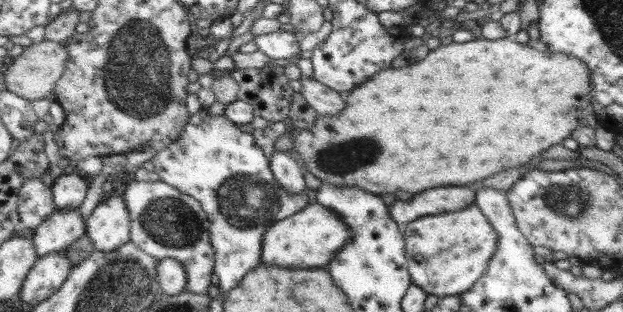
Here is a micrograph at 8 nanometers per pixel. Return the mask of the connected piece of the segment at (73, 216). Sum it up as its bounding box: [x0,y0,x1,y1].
[32,208,86,256]

